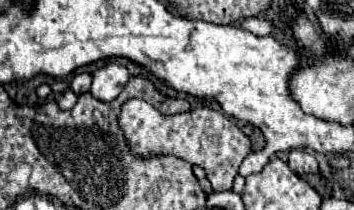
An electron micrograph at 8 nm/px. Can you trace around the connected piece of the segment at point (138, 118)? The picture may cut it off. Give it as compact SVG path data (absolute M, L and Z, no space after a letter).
M129 99L121 107L119 127L135 157L153 157L157 155L157 147L161 147L163 155L175 155L203 167L213 189L219 193L233 187L239 165L251 153L251 141L247 135L227 115L207 107L177 115L163 115L143 99Z

